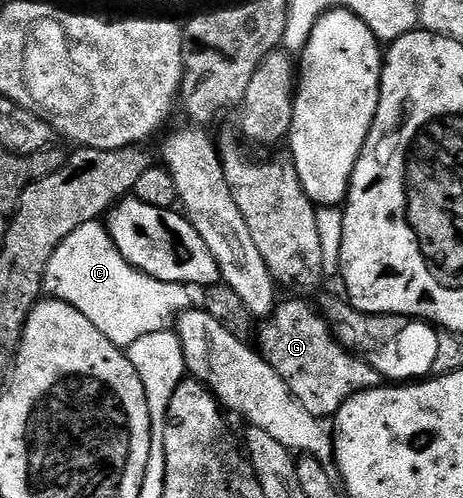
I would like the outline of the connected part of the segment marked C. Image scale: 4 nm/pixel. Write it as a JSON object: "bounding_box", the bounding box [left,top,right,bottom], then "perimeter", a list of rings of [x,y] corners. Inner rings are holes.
{"bounding_box":[44,220,163,347],"perimeter":[[[97,220],[76,227],[76,231],[56,247],[48,263],[44,289],[53,300],[76,307],[76,311],[80,311],[113,345],[128,347],[136,343],[136,339],[163,332],[158,326],[160,281],[129,265],[114,246],[110,230]]]}

